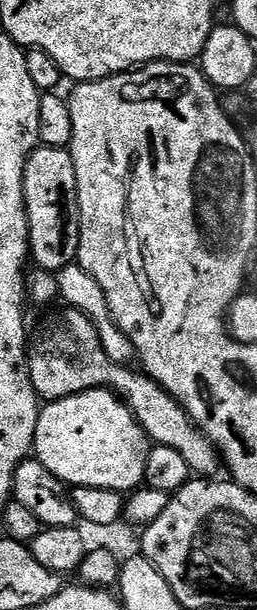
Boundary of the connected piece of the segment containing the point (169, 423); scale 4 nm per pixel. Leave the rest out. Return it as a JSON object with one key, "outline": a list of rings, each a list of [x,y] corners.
{"outline":[[[67,309],[60,323],[49,324],[41,337],[36,341],[34,338],[28,352],[30,381],[40,400],[55,402],[97,387],[112,390],[135,414],[135,419],[152,444],[177,449],[196,476],[214,476],[214,471],[221,467],[218,451],[199,432],[172,395],[161,390],[148,375],[131,369],[130,366],[110,361],[91,319],[74,309]]]}

